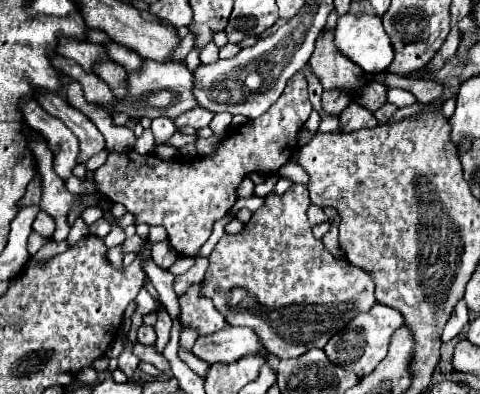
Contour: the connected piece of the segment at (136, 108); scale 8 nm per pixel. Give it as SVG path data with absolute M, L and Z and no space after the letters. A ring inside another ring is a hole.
M145 59L141 69L135 73L127 73L129 81L125 81L129 85L129 97L125 97L125 101L115 99L115 113L125 113L129 115L133 121L139 121L143 117L155 119L155 117L169 117L175 119L179 117L183 111L189 111L195 107L195 99L193 99L193 75L191 71L185 69L185 63L157 63L157 61L149 61ZM167 91L169 99L167 105L163 105L161 109L157 109L157 105L161 105L157 101L157 93Z

